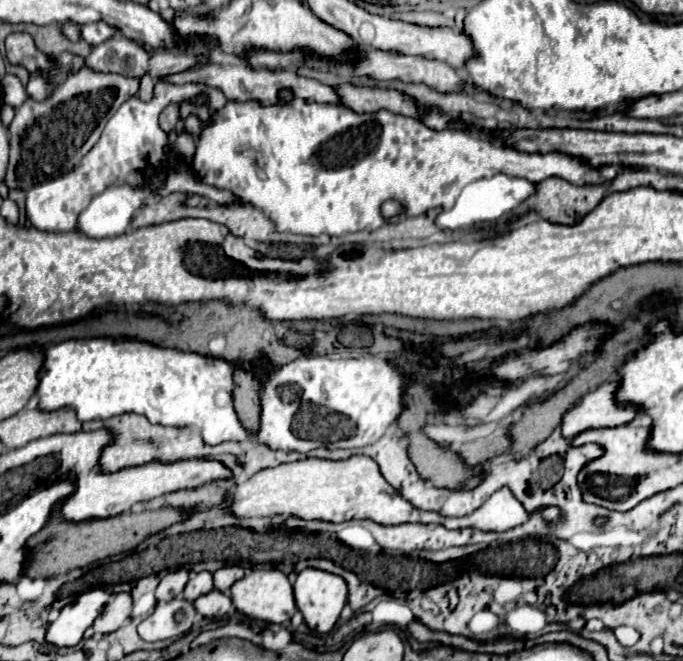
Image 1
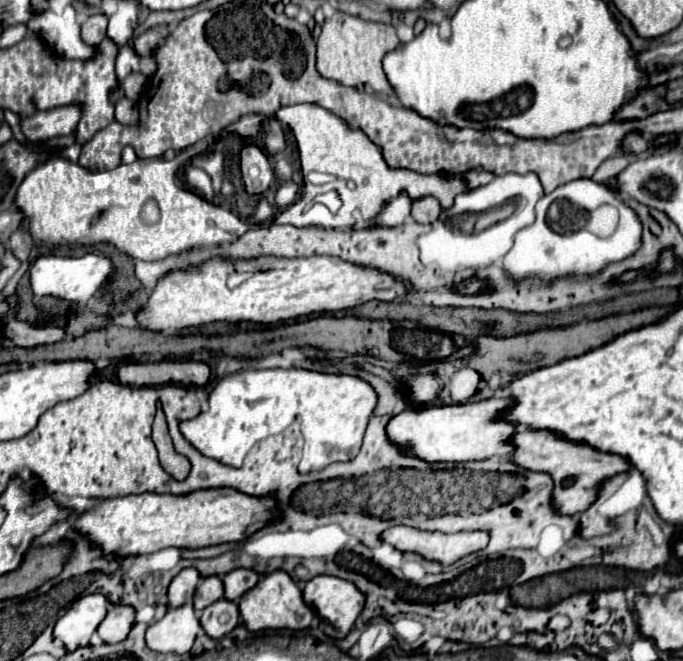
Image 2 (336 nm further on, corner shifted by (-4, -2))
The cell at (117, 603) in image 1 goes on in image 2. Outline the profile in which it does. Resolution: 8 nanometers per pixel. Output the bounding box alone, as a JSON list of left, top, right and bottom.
[98,605,134,643]

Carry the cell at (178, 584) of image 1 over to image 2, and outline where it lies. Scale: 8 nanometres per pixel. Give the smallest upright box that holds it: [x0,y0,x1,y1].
[168,567,200,607]

